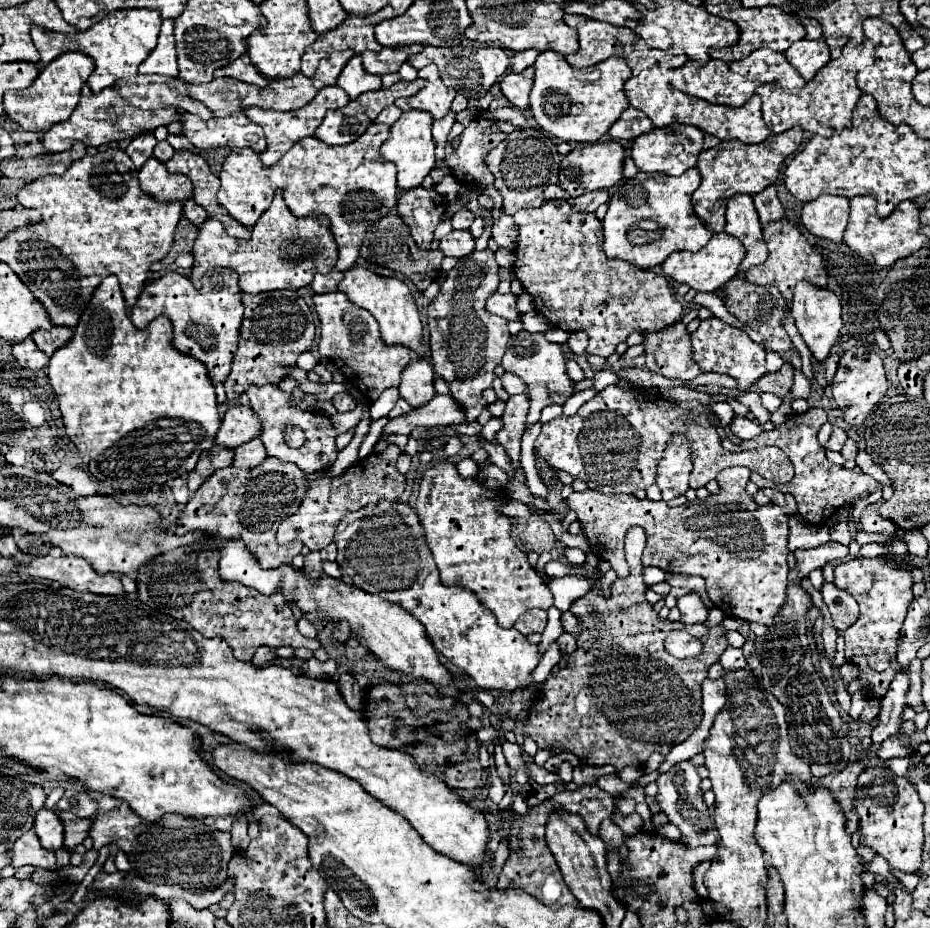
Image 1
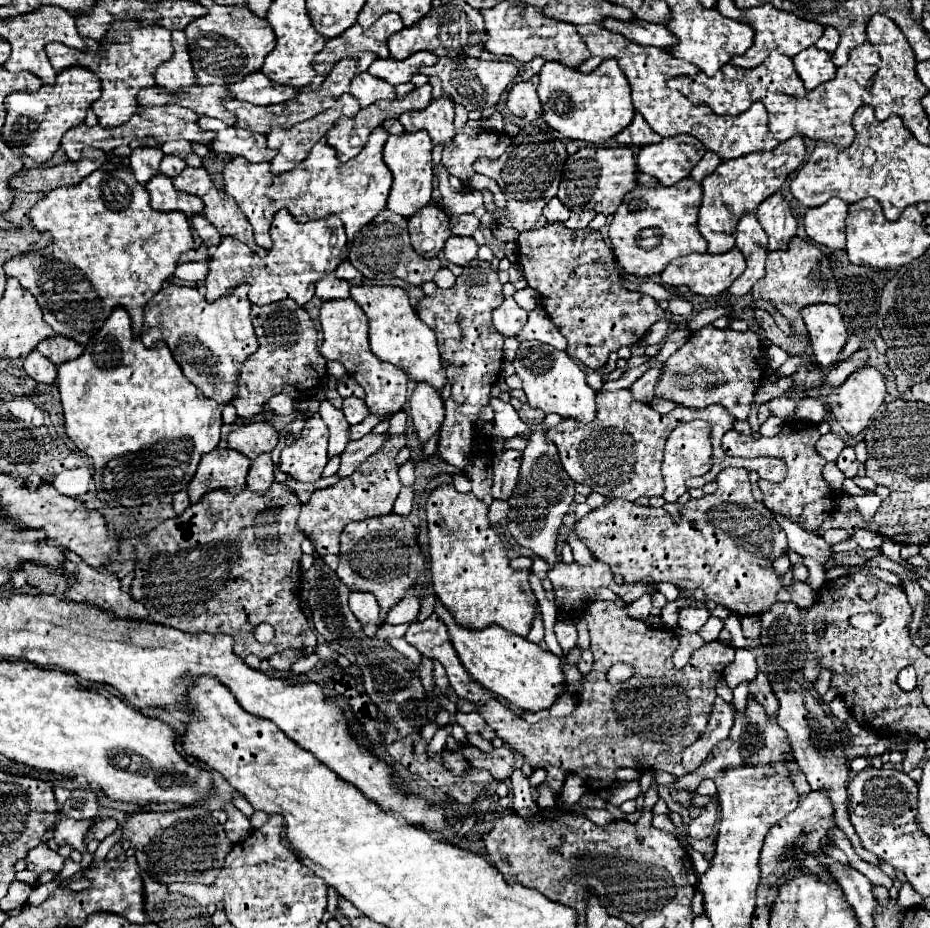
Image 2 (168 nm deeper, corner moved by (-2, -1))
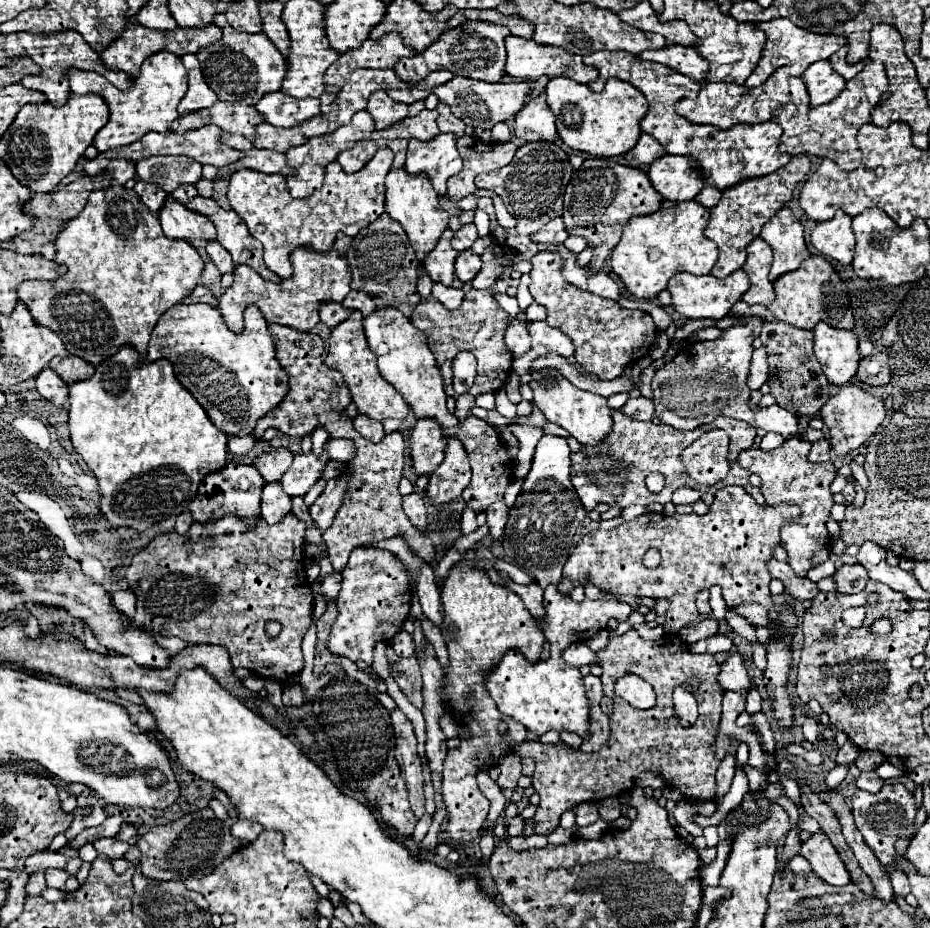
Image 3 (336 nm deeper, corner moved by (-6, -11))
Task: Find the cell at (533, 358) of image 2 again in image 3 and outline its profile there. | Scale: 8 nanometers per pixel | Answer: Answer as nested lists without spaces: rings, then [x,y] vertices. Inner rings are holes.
[[[537,369],[531,371],[529,387],[533,389],[533,403],[547,417],[547,421],[557,423],[569,431],[581,445],[597,445],[611,431],[611,407],[607,399],[583,389],[577,389],[567,381],[557,369]]]

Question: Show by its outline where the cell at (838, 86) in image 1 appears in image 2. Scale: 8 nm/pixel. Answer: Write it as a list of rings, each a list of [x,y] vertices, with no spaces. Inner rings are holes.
[[[865,41],[861,47],[851,51],[849,61],[837,69],[835,79],[809,91],[805,99],[795,99],[781,93],[767,93],[763,97],[763,103],[769,113],[771,137],[783,143],[793,135],[801,135],[801,137],[833,143],[841,149],[847,149],[855,139],[855,131],[851,125],[853,113],[863,105],[863,93],[867,91],[871,77],[877,73],[879,67],[881,67],[881,59],[877,49],[869,41]]]

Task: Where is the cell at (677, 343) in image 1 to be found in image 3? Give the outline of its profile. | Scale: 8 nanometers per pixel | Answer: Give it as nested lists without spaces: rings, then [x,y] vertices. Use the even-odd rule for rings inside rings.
[[[635,397],[635,399],[629,399],[621,411],[633,419],[639,419],[639,421],[651,421],[655,417],[655,407],[653,407],[653,401],[647,399],[647,397]]]

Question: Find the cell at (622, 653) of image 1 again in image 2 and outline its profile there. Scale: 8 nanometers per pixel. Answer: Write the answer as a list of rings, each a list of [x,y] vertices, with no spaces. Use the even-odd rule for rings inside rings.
[[[617,599],[613,603],[609,603],[609,601],[591,603],[589,609],[585,609],[585,621],[589,625],[591,653],[595,657],[595,663],[593,663],[593,671],[587,677],[583,677],[583,691],[579,693],[577,709],[571,717],[559,717],[559,719],[549,717],[535,725],[529,725],[522,718],[515,717],[515,713],[511,709],[507,709],[499,701],[491,699],[489,693],[479,683],[469,679],[469,673],[461,665],[461,661],[453,649],[453,643],[449,641],[445,623],[437,617],[437,613],[433,613],[423,623],[411,623],[403,637],[421,655],[425,655],[429,659],[439,659],[443,663],[449,683],[455,689],[455,693],[459,695],[459,699],[467,699],[467,701],[475,703],[477,713],[485,719],[485,723],[497,733],[497,737],[503,743],[509,743],[515,751],[523,753],[523,757],[531,765],[531,769],[547,771],[547,777],[543,783],[549,785],[549,789],[553,793],[561,793],[563,783],[569,773],[585,777],[583,781],[585,781],[587,789],[591,789],[591,791],[611,789],[617,781],[615,771],[621,767],[633,767],[637,771],[663,769],[675,777],[685,775],[687,771],[681,767],[681,751],[685,747],[693,745],[693,741],[697,741],[697,737],[701,737],[701,733],[705,733],[705,725],[707,725],[713,701],[717,697],[715,685],[723,677],[723,669],[733,661],[735,651],[729,645],[723,645],[721,641],[711,641],[711,643],[703,645],[701,649],[697,649],[683,669],[675,669],[671,663],[671,655],[677,649],[679,641],[671,633],[671,629],[667,629],[667,631],[665,629],[649,629],[645,621],[633,619],[627,615],[627,605],[621,599]],[[615,663],[633,665],[635,675],[625,683],[611,685],[605,679],[605,675],[607,675],[607,669],[611,669]]]

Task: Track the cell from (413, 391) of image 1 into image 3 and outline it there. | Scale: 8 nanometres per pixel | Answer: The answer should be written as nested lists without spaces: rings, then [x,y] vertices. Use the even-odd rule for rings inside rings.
[[[417,419],[411,433],[411,459],[415,475],[431,475],[443,459],[445,435],[433,419]]]

